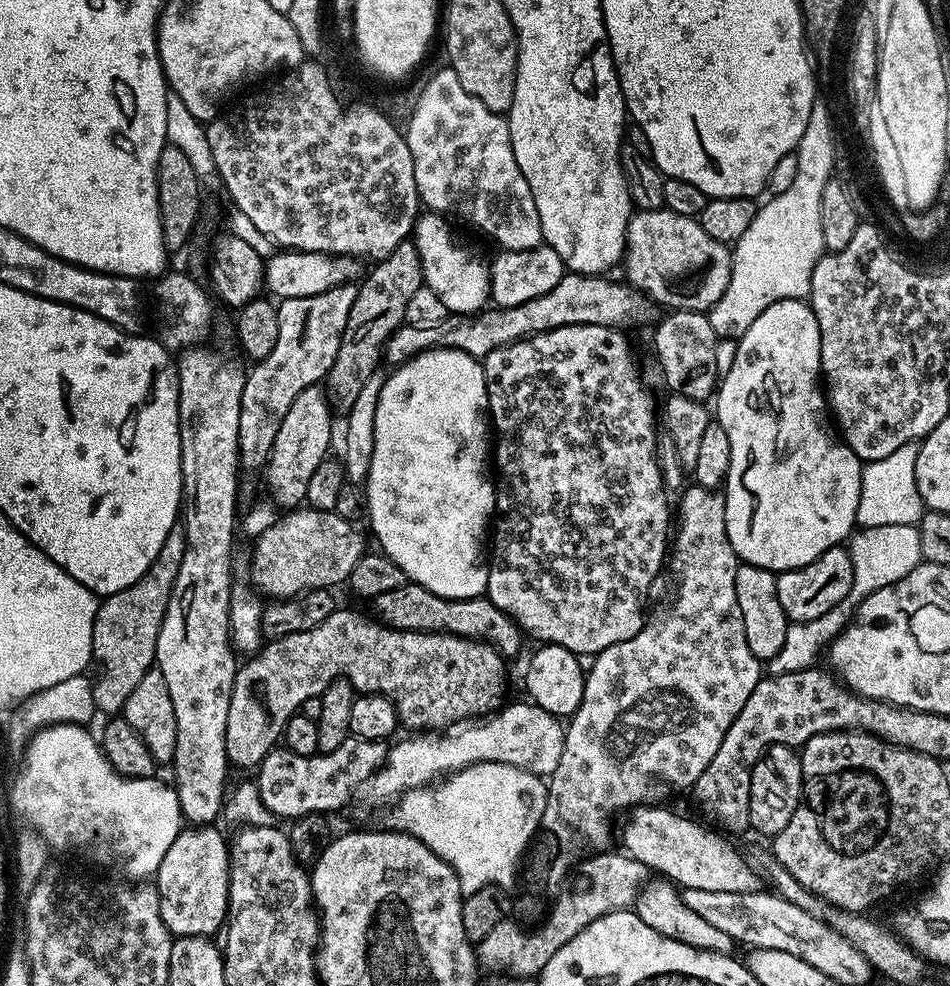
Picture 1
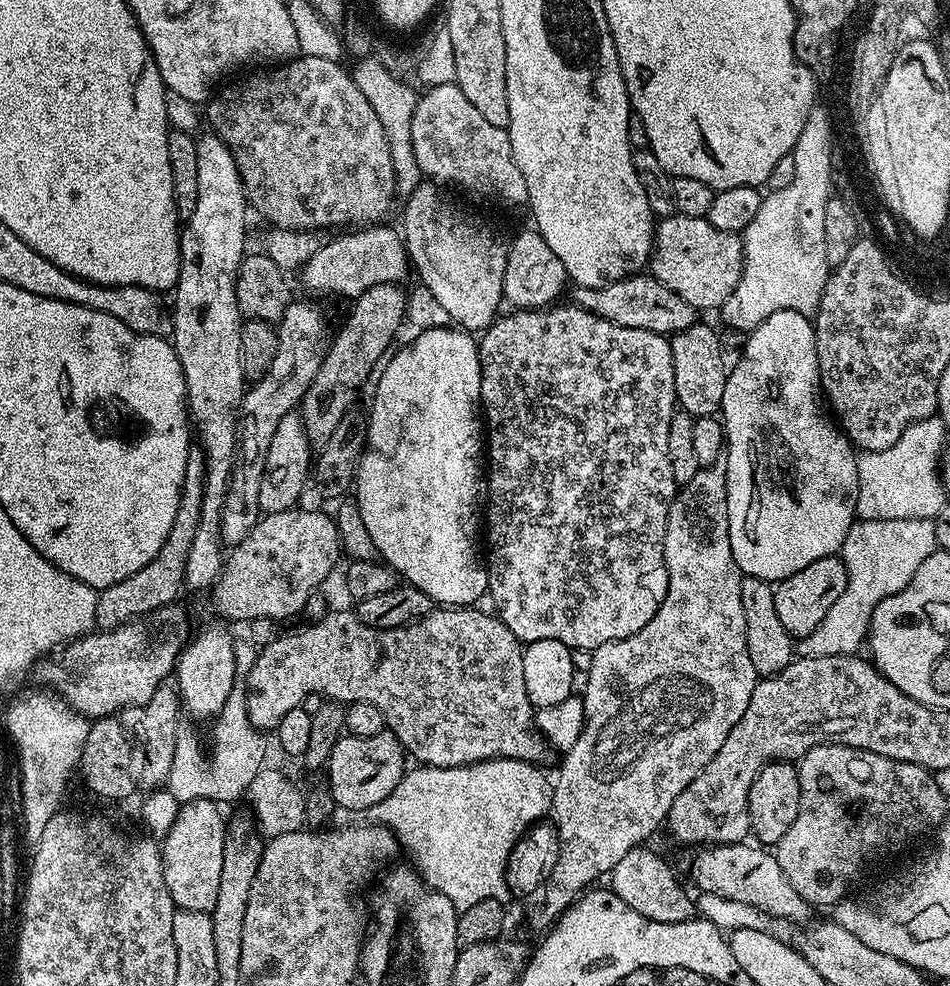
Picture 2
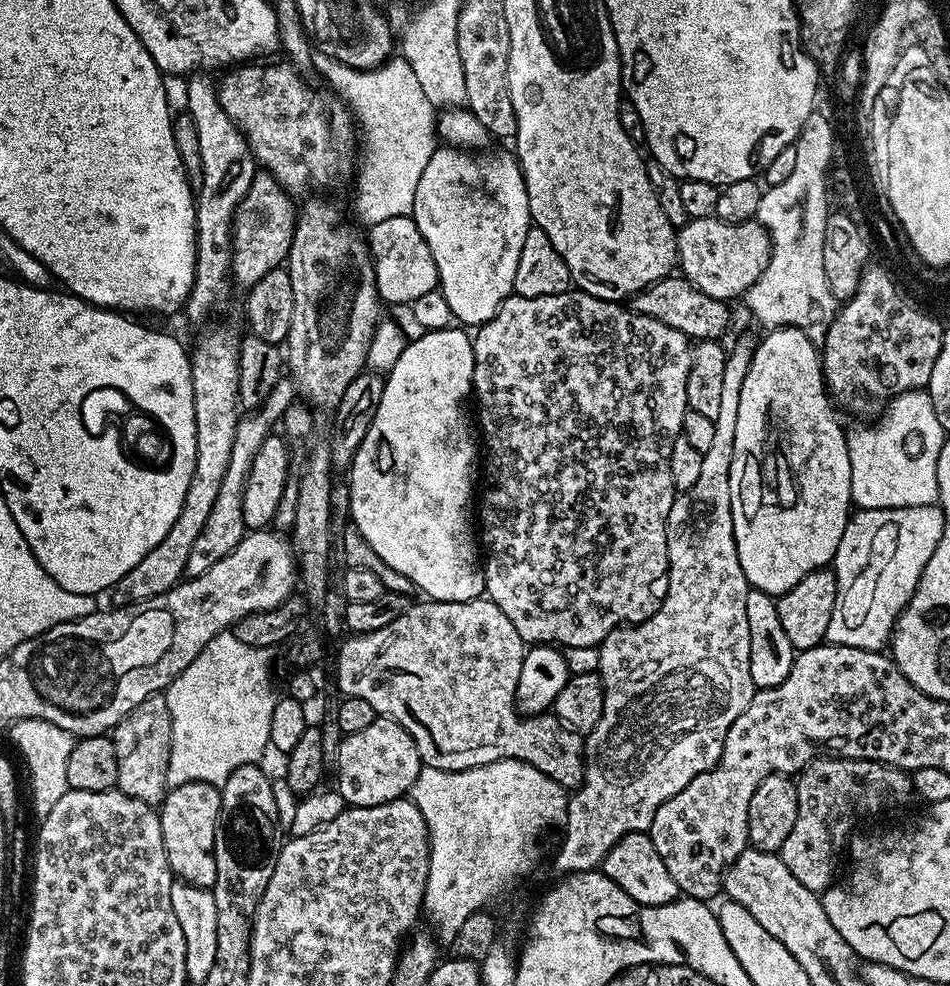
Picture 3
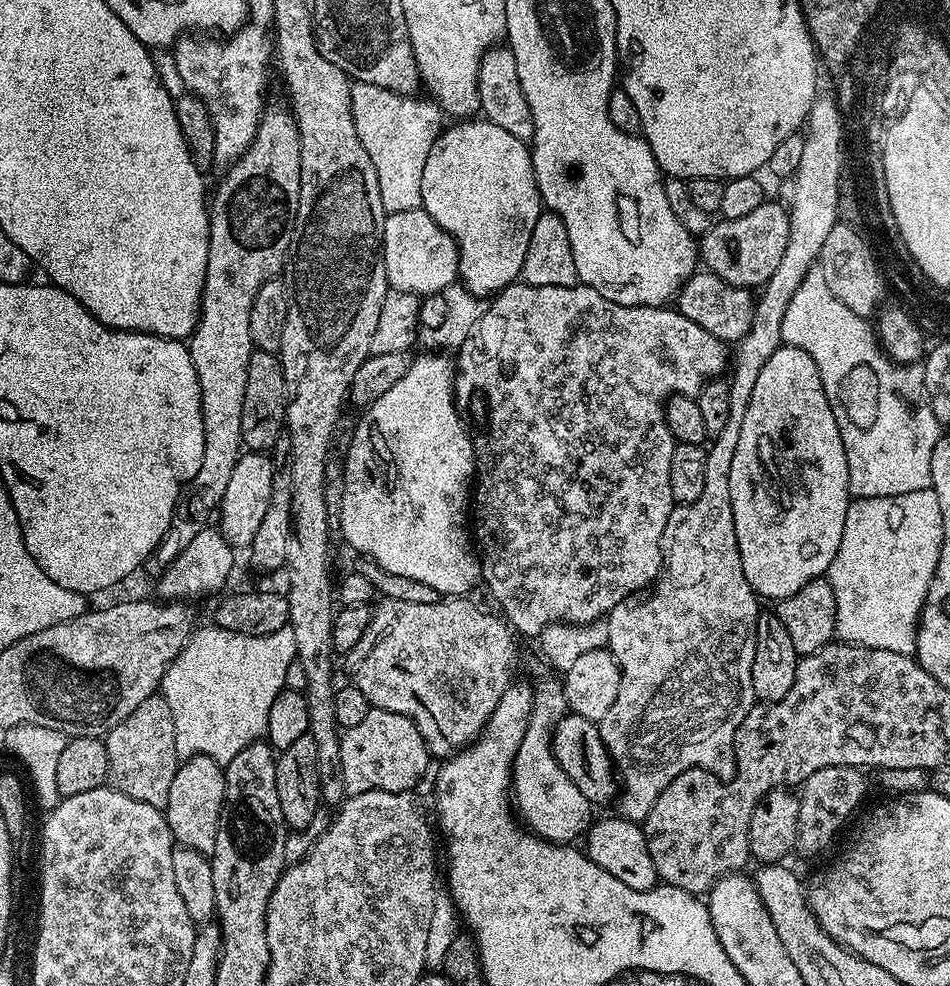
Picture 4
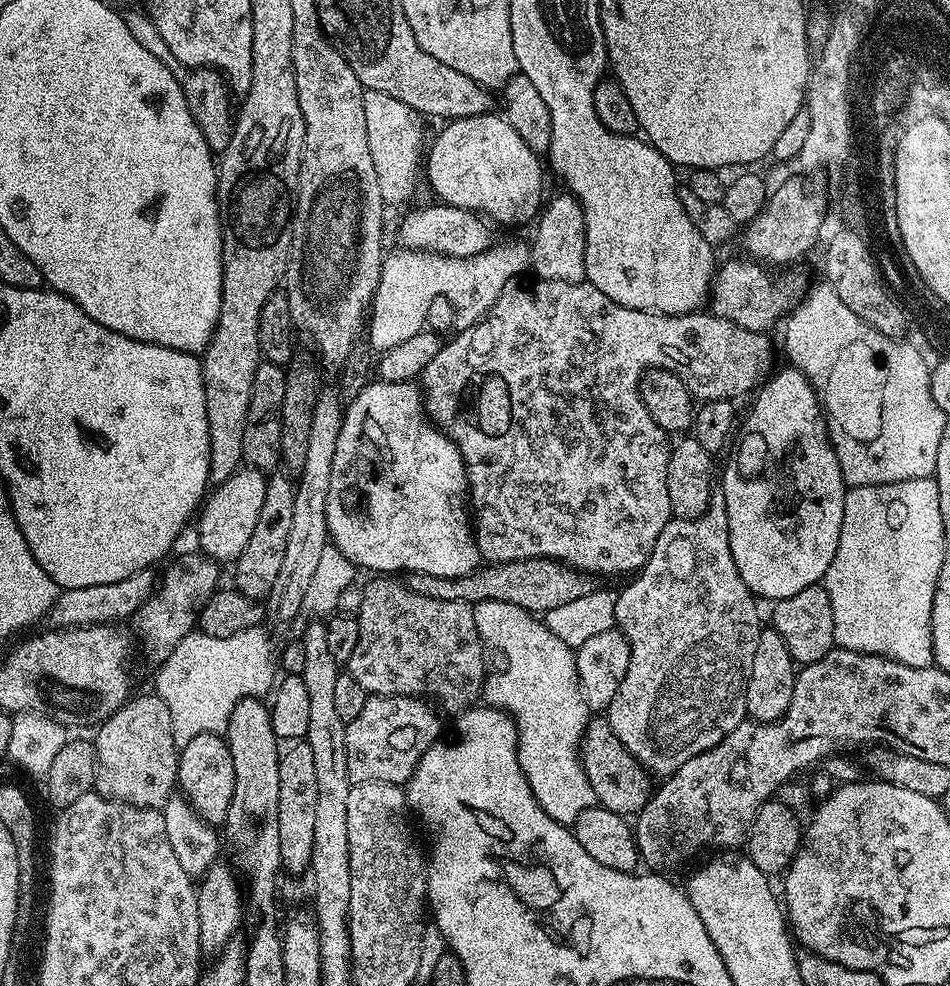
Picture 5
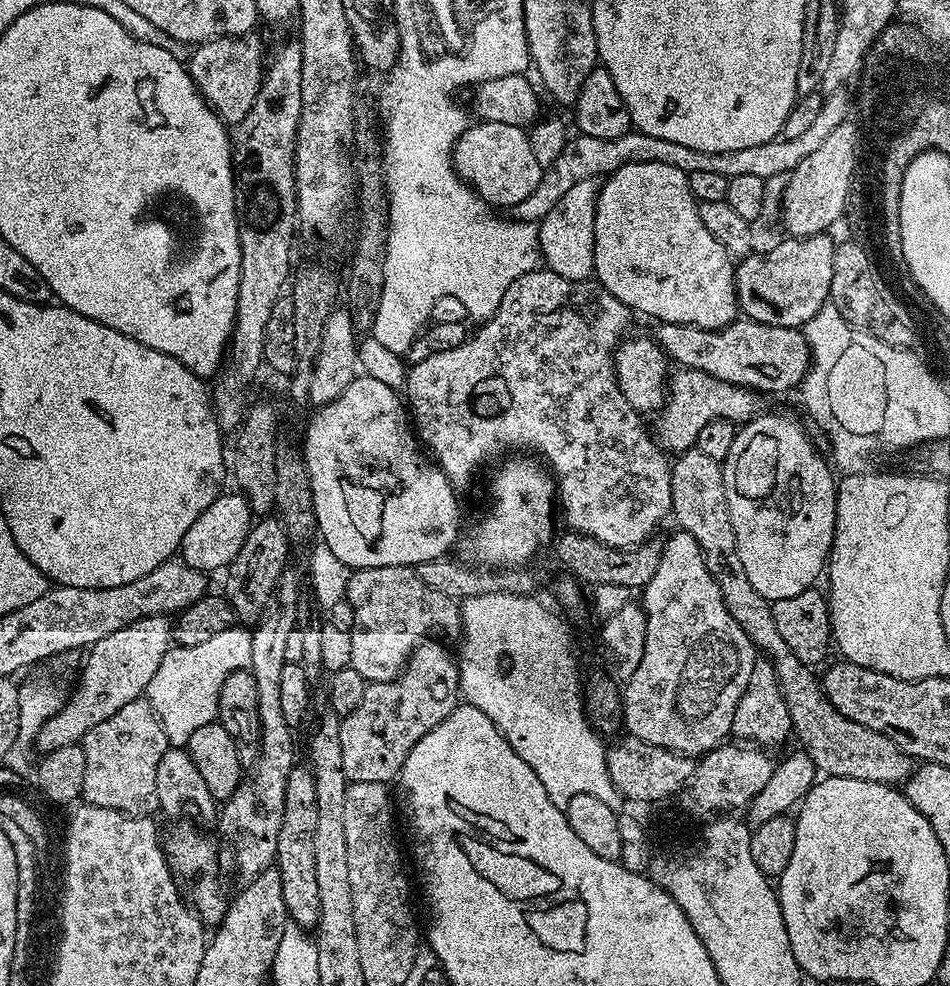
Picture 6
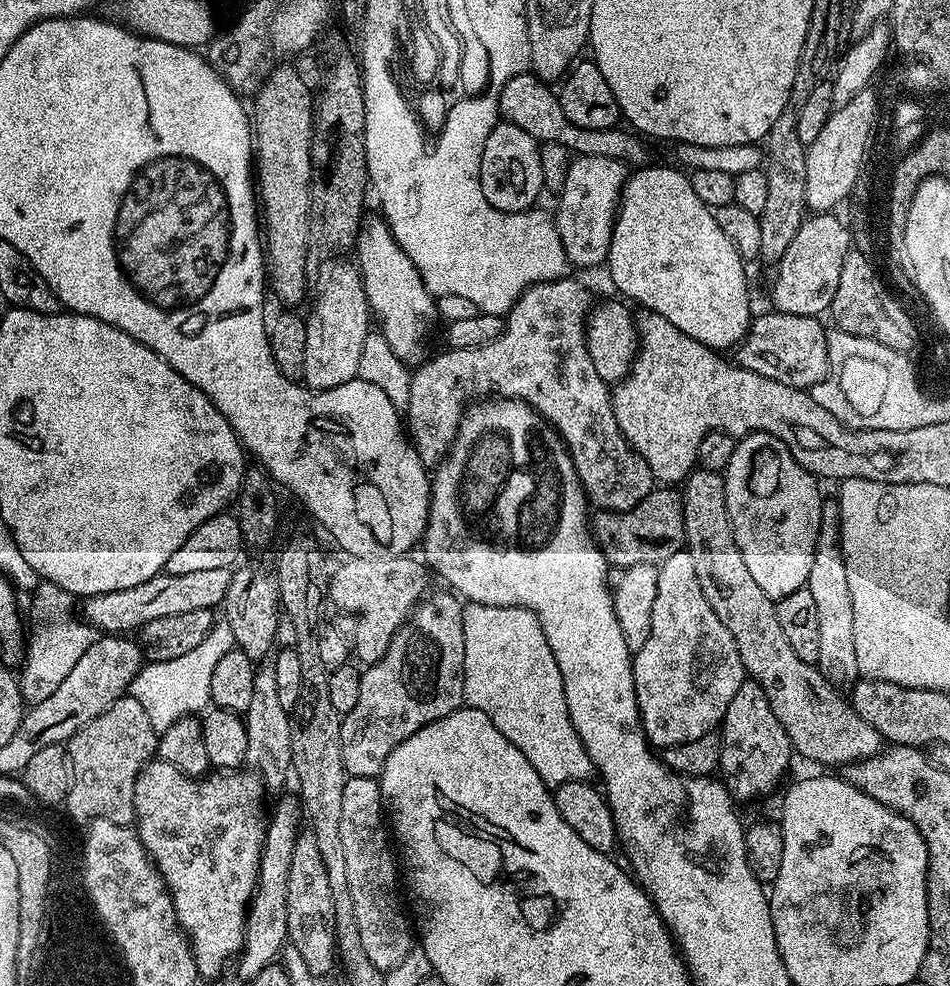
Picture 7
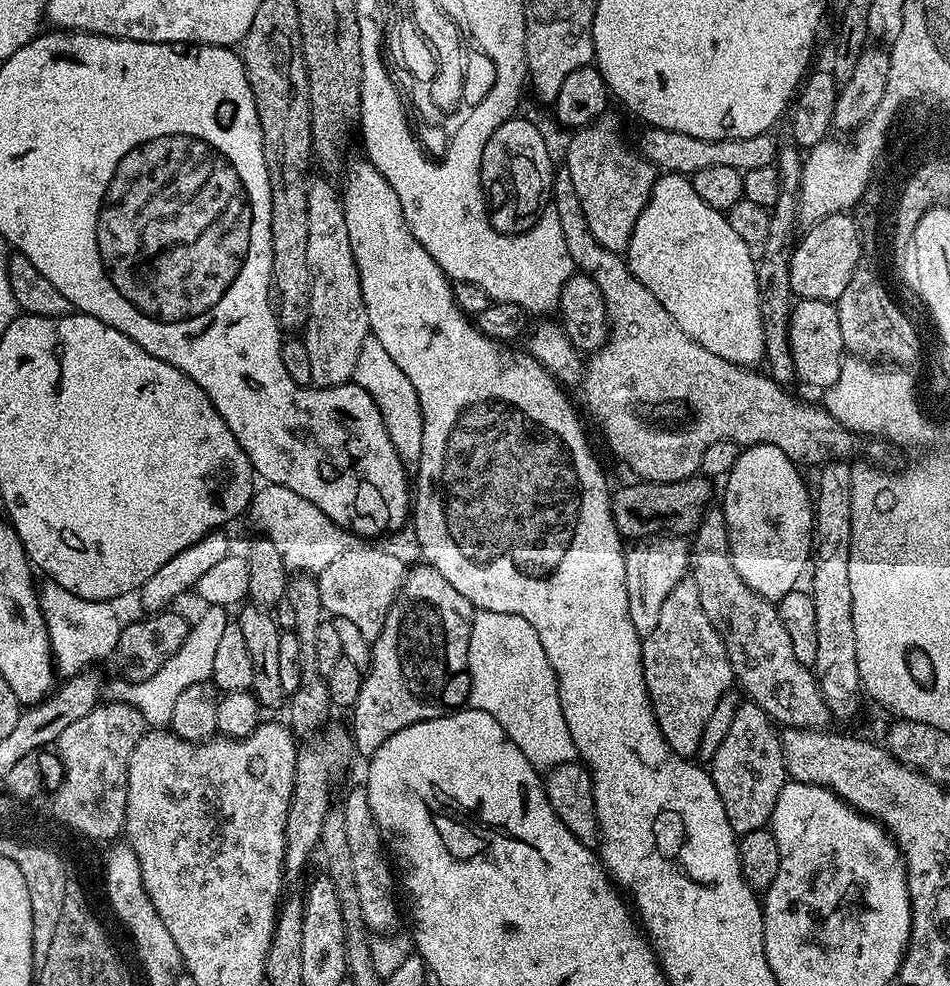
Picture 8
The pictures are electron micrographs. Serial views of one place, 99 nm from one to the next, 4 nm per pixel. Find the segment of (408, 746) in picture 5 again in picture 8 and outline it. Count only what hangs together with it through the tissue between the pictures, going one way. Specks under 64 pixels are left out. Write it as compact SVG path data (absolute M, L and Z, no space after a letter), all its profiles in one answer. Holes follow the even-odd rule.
M420 562L407 569L400 593L390 606L390 614L386 614L382 634L371 645L372 662L364 672L358 702L350 709L352 747L359 755L361 752L364 758L372 757L390 734L414 722L447 716L465 707L470 690L468 647L473 615L472 603L462 598L462 594L458 594L458 590L454 590L454 586L450 586L431 564Z

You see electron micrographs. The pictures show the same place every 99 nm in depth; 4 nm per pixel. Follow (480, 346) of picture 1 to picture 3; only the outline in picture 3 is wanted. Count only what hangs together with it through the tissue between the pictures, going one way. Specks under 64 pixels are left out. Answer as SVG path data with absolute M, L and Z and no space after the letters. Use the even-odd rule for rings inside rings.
M673 274L648 284L634 297L635 312L658 318L658 322L674 326L674 330L678 330L693 342L720 340L728 328L728 308L729 305L725 301L712 298L710 294L702 294L702 290L693 288L691 282L680 274Z

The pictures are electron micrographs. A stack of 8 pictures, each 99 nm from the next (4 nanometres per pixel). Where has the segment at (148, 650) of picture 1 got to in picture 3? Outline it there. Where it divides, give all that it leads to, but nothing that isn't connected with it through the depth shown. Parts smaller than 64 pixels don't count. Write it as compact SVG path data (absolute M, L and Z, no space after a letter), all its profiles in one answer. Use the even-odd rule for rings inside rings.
M216 328L208 332L190 352L192 362L192 381L194 382L194 426L198 446L194 462L194 478L190 478L190 487L186 489L186 498L182 502L182 510L178 510L178 518L174 518L174 526L166 533L162 542L152 545L150 554L130 570L116 584L115 603L137 604L153 600L156 596L166 594L186 576L186 558L190 558L190 550L206 517L218 498L218 490L222 486L222 477L226 475L226 466L230 466L230 450L234 446L234 430L238 426L242 412L239 398L239 335L227 332L224 328Z

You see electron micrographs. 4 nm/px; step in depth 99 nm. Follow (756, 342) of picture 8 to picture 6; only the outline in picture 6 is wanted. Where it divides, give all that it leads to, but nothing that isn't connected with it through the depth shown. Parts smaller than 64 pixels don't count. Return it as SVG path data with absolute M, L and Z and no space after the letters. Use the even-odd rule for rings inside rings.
M630 162L617 172L611 173L600 184L594 214L594 266L595 279L603 288L610 290L610 294L614 294L618 302L622 302L633 313L641 312L644 316L653 316L660 324L693 324L699 328L724 328L737 319L734 257L722 246L722 242L718 242L718 238L714 238L714 234L710 234L710 230L706 230L706 225L702 223L700 205L690 190L688 173L677 170L674 166L666 166L663 162Z

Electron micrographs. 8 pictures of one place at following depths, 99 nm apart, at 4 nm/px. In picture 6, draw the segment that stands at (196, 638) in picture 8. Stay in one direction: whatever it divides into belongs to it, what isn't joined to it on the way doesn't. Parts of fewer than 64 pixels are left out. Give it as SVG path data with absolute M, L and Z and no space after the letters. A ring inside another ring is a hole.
M233 626L214 634L198 646L173 646L162 658L162 666L150 678L146 699L160 719L169 745L187 745L190 734L217 719L218 698L222 682L250 662L251 631L244 626Z

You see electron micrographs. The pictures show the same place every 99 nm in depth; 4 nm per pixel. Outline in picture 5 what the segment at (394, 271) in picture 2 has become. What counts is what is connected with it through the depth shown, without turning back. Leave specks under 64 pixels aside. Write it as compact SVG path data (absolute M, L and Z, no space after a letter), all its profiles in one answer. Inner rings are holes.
M443 202L433 205L412 210L401 220L398 236L405 249L436 252L443 256L472 257L495 243L496 228L487 217Z

